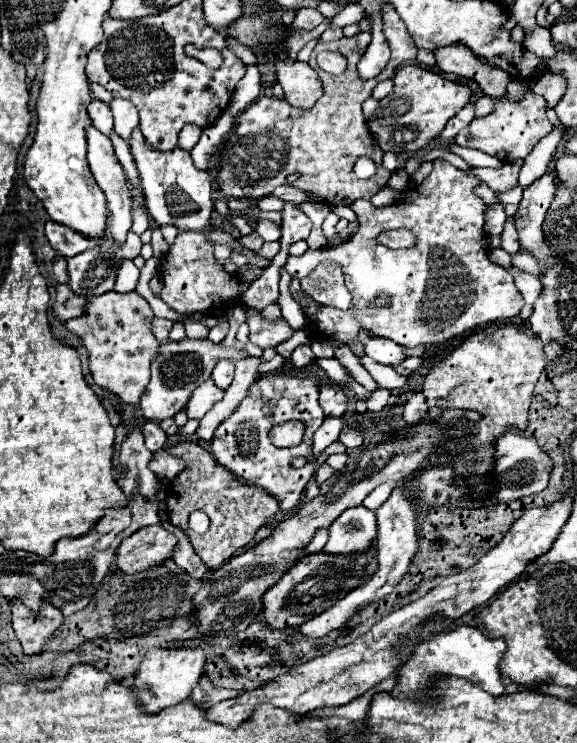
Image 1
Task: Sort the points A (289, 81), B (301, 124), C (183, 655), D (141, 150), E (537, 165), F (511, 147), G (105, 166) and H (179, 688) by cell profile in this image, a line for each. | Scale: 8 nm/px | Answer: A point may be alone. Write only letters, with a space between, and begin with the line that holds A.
A
B
C H
D
E
F
G

